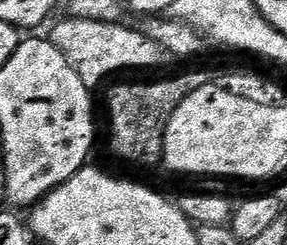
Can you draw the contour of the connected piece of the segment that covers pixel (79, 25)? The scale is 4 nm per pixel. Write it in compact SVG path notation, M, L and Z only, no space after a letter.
M66 16L63 22L54 26L54 31L48 34L57 50L62 53L76 68L76 76L84 80L84 84L97 88L109 74L117 70L146 70L149 66L158 66L168 58L162 45L153 42L141 29L129 30L118 22L97 22L91 18L76 18Z

